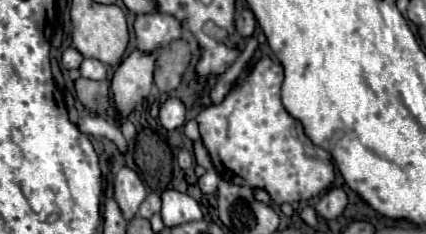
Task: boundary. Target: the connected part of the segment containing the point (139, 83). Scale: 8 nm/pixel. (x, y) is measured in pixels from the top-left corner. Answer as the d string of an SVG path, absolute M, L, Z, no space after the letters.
M134 50L116 70L112 78L112 96L116 102L118 118L128 116L136 104L150 94L152 72L156 54L142 54Z

